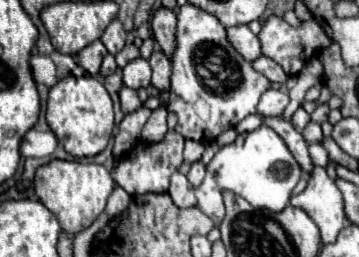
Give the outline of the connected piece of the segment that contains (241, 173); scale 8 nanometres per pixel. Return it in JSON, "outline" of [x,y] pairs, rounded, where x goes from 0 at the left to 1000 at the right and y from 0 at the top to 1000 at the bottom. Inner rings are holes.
{"outline":[[[730,482],[708,514],[663,521],[663,537],[613,576],[602,607],[574,646],[574,693],[546,732],[552,809],[591,848],[591,864],[607,879],[624,848],[624,786],[618,786],[618,739],[646,739],[680,778],[691,778],[708,809],[741,809],[752,825],[780,825],[802,802],[808,755],[819,724],[830,716],[841,685],[836,638],[808,599],[791,545],[741,482]]]}

